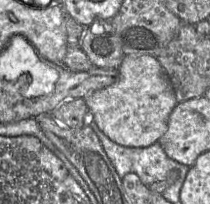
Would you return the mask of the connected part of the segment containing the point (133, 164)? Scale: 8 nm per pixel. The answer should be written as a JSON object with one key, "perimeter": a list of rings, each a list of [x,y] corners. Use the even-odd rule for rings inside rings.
{"perimeter":[[[88,119],[88,125],[94,130],[100,143],[112,162],[118,176],[135,173],[145,186],[165,180],[171,170],[177,170],[180,178],[185,178],[190,167],[167,156],[160,143],[147,147],[126,147],[113,142],[97,124]]]}

